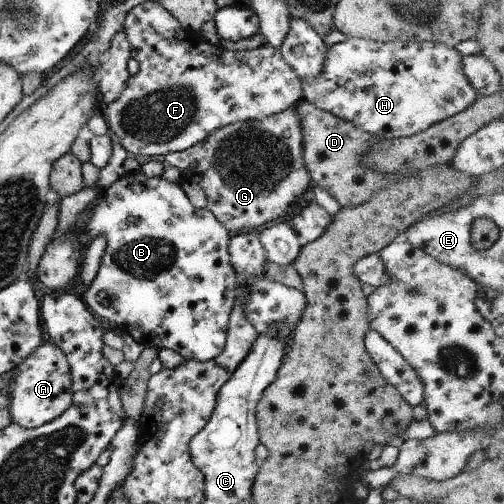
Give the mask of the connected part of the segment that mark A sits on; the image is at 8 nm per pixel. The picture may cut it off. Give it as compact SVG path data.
M40 343L15 369L3 388L8 397L10 423L23 429L33 429L60 416L72 402L71 382L67 360L53 344Z

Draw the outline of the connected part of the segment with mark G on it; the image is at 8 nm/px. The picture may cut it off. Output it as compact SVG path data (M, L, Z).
M294 106L287 108L284 112L275 114L274 116L269 116L268 118L259 121L238 121L234 124L229 124L224 128L218 129L216 132L213 132L210 136L207 136L205 140L195 144L189 149L168 153L165 157L163 157L162 161L166 165L177 168L177 171L181 172L183 175L182 181L186 181L187 183L193 185L198 185L199 188L201 188L201 191L206 197L206 210L209 210L209 212L213 214L213 217L217 220L217 223L221 224L221 227L224 227L227 233L239 232L239 230L247 230L247 228L257 231L262 226L265 226L270 222L281 220L284 215L287 215L286 211L290 208L290 206L295 203L295 200L297 199L296 196L304 194L311 185L308 173L304 168L304 163L302 162L300 119L297 117Z

